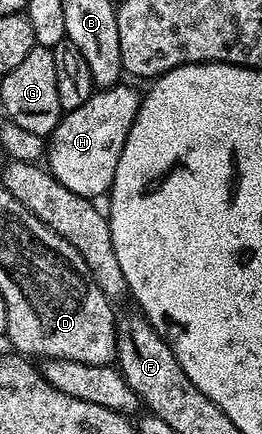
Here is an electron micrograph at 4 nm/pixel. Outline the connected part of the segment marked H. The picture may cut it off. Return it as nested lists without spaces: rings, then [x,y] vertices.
[[[114,85],[104,89],[94,90],[91,98],[83,101],[79,109],[64,112],[59,125],[47,139],[47,170],[61,185],[65,185],[72,193],[92,201],[108,196],[115,181],[115,169],[119,165],[119,157],[123,153],[123,145],[127,141],[127,133],[131,133],[131,125],[137,116],[137,110],[142,96],[137,95],[133,87]]]

